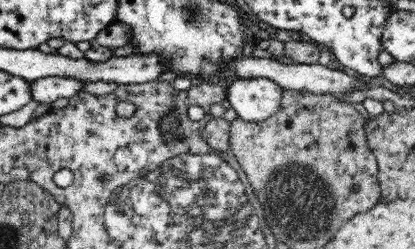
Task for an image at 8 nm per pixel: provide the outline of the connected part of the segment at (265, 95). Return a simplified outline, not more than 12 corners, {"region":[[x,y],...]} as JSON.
{"region":[[263,77],[235,78],[227,106],[245,122],[273,116],[282,90]]}

